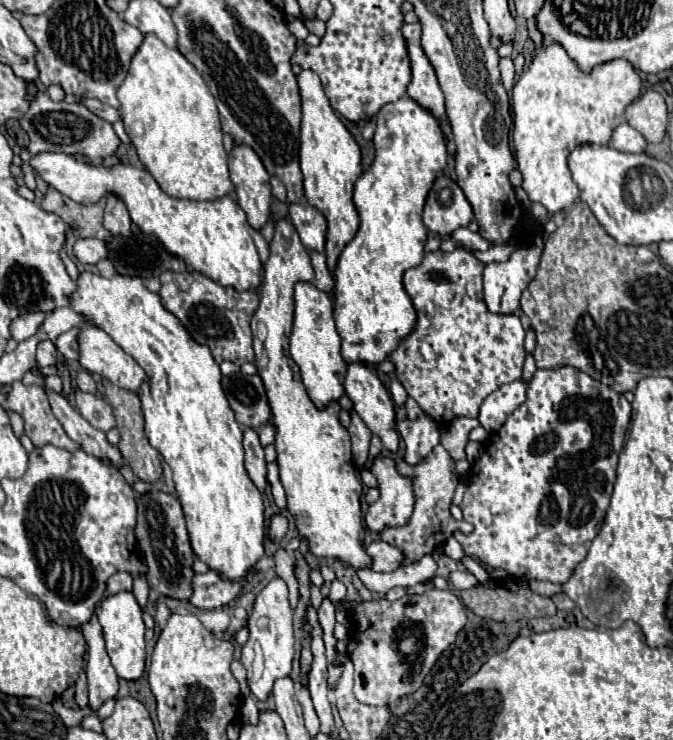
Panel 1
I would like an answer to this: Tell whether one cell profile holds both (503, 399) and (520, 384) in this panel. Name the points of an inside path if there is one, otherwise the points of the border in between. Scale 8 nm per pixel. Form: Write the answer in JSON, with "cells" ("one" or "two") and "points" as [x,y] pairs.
{"cells":"one","points":[[503,400]]}

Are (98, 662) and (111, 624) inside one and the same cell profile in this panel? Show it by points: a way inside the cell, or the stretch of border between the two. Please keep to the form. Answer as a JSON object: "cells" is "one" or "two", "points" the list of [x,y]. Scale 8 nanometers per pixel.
{"cells":"two","points":[[96,614],[103,632],[107,655],[121,681]]}

